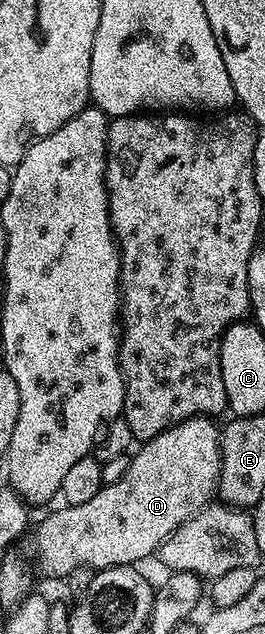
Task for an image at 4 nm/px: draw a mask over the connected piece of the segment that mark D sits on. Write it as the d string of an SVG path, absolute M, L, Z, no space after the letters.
M200 416L170 426L165 432L142 443L139 451L134 451L129 468L125 468L125 476L121 476L117 484L103 485L97 496L85 500L85 504L63 504L60 510L53 511L35 530L35 558L39 561L40 572L51 578L63 578L82 566L98 572L111 566L135 566L142 558L151 558L170 534L216 497L221 430L211 422L214 421L210 417Z

